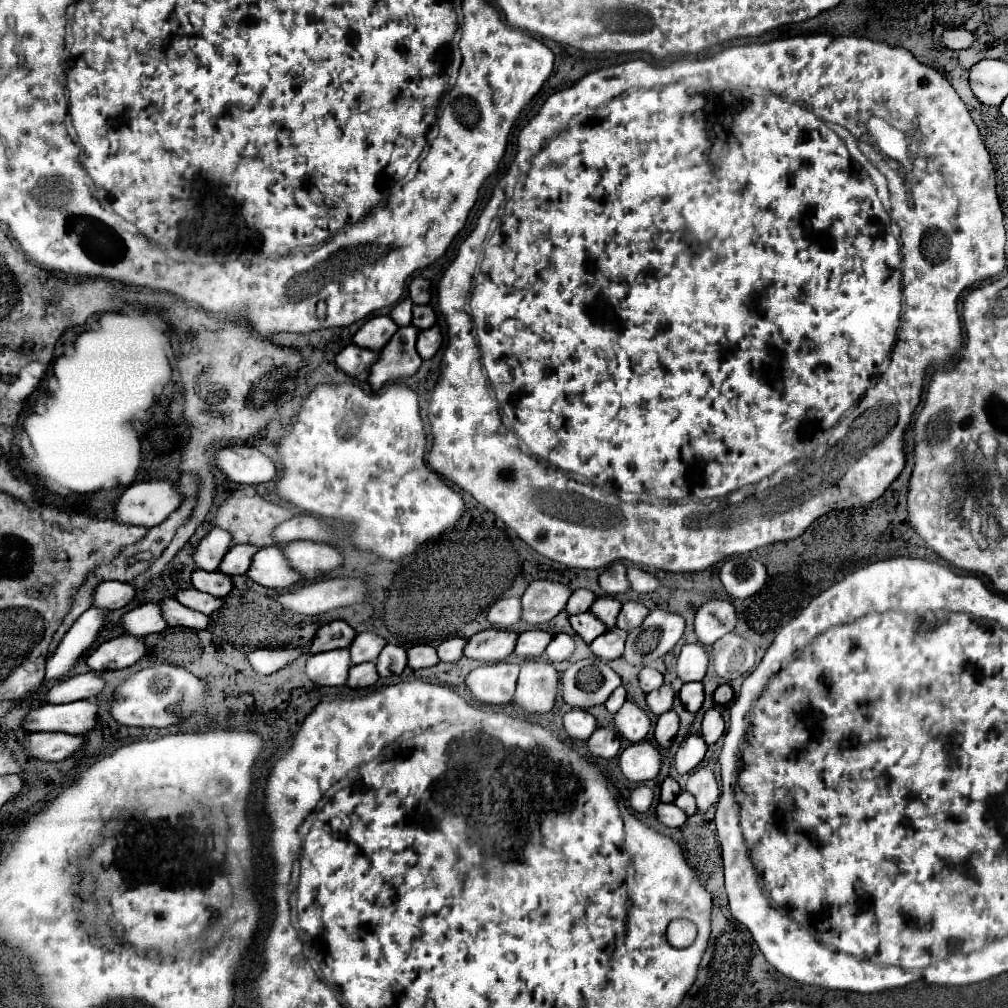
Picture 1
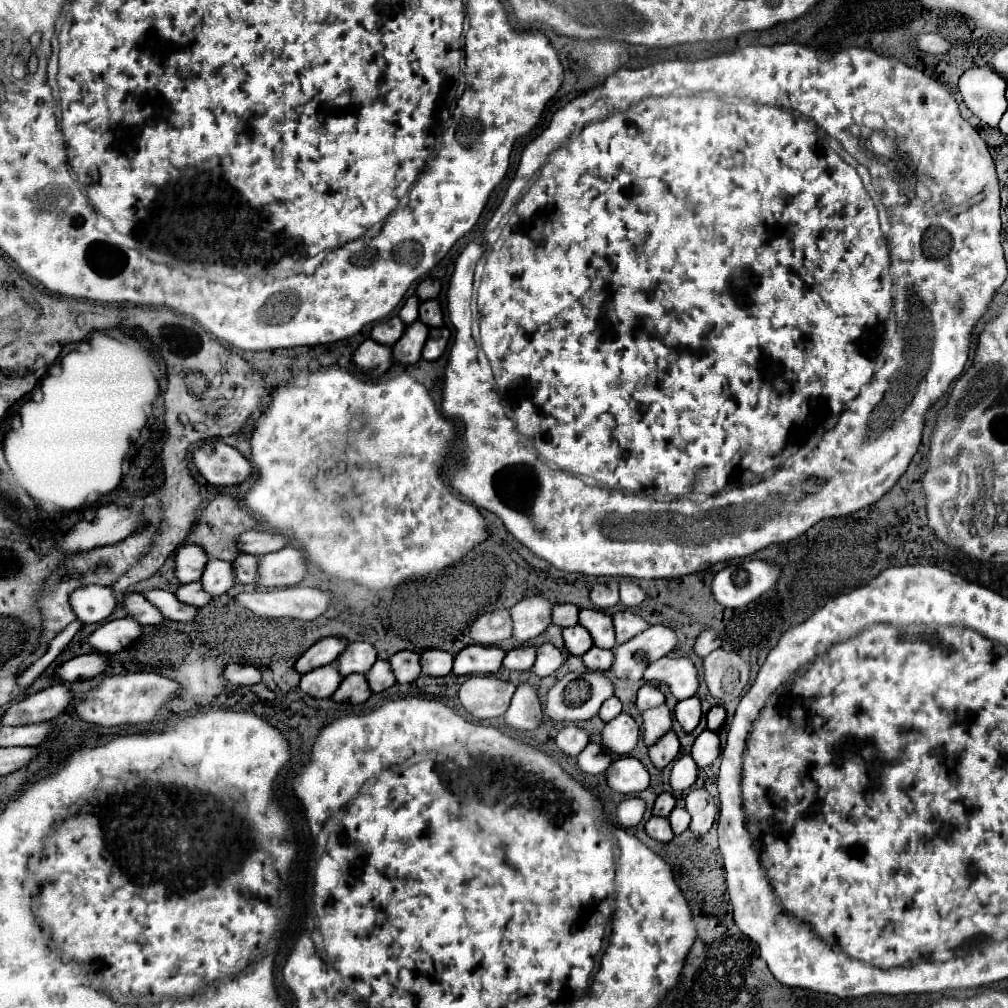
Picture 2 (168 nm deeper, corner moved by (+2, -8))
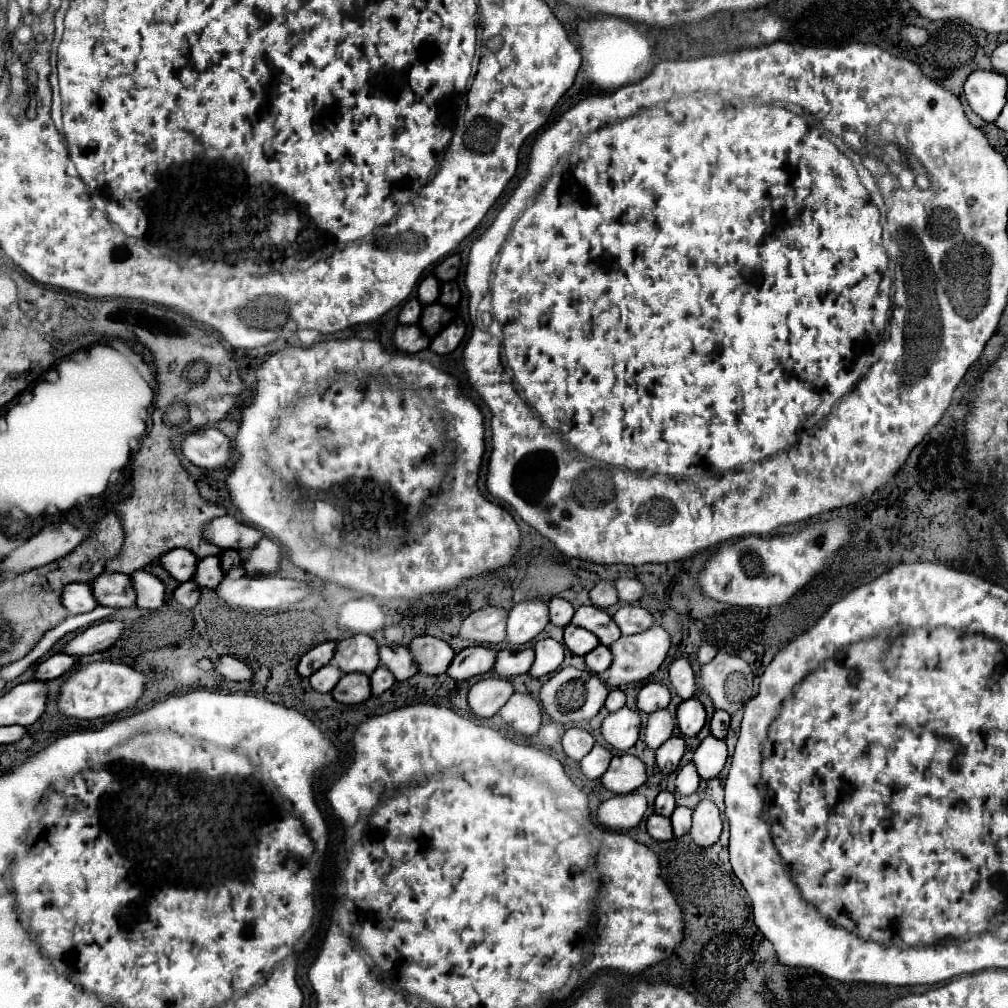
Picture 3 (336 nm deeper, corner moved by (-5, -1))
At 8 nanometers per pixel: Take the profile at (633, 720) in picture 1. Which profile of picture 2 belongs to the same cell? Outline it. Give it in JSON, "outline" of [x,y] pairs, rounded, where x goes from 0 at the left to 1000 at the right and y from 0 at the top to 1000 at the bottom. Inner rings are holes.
{"outline":[[[615,707],[607,715],[603,715],[601,721],[597,723],[599,741],[603,741],[603,745],[611,749],[623,749],[631,741],[633,731],[635,721],[623,707]]]}

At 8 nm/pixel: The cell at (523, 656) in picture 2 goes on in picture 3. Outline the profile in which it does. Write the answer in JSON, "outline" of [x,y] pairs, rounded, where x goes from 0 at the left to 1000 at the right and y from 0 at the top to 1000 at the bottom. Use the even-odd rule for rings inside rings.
{"outline":[[[521,643],[521,645],[497,645],[497,647],[493,647],[489,667],[493,671],[497,671],[497,673],[517,671],[527,663],[529,651],[531,649],[529,649],[527,643]]]}

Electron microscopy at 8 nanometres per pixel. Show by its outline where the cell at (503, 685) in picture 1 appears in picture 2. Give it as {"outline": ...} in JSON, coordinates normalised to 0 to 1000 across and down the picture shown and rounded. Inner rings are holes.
{"outline":[[[468,670],[456,682],[456,697],[472,713],[488,713],[500,709],[512,686],[506,676],[492,674],[490,670]]]}

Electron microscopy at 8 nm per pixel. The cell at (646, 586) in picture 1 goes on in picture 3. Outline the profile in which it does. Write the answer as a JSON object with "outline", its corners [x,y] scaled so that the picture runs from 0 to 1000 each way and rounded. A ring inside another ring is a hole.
{"outline":[[[614,573],[614,575],[610,575],[610,583],[612,583],[616,597],[628,599],[638,591],[638,579],[630,573]]]}

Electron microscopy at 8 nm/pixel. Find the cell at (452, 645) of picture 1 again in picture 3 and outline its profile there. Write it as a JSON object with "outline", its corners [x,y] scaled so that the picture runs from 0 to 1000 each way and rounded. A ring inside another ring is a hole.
{"outline":[[[414,631],[404,643],[412,653],[416,667],[426,671],[439,669],[451,651],[449,643],[443,637],[430,631]]]}

